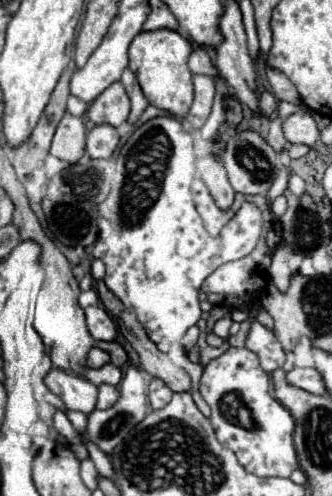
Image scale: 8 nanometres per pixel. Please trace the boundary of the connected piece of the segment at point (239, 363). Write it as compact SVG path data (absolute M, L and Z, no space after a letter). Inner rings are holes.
M230 346L222 356L214 358L202 374L200 380L200 394L212 408L212 428L216 438L222 446L230 448L238 462L256 476L290 476L294 468L298 468L298 456L294 448L294 420L292 414L270 394L270 376L262 370L258 356L248 348L234 348Z

